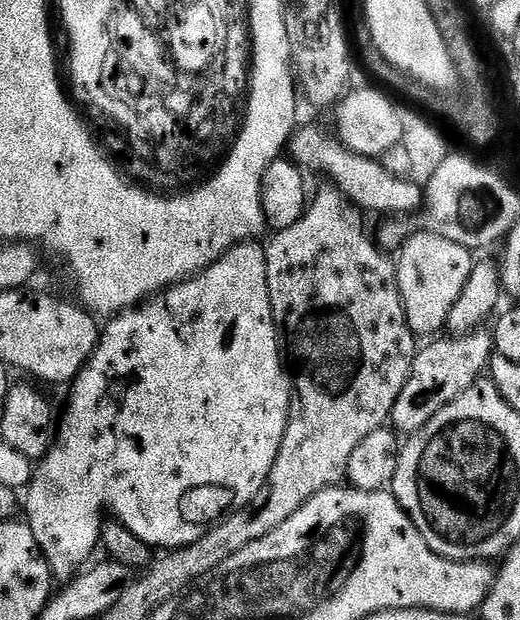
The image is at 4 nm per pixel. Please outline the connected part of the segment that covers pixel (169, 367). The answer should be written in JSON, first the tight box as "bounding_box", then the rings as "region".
{"bounding_box":[23,241,291,580],"region":[[[257,241],[238,243],[206,271],[201,271],[183,283],[168,287],[166,291],[146,299],[136,307],[130,307],[128,311],[122,311],[120,315],[112,316],[106,322],[109,324],[104,324],[101,339],[92,358],[71,384],[73,392],[69,395],[65,416],[62,419],[60,416],[53,447],[40,460],[33,482],[29,484],[23,499],[23,515],[24,511],[26,515],[24,518],[31,533],[35,533],[35,541],[58,580],[72,580],[90,562],[88,559],[92,557],[93,550],[98,550],[101,542],[101,514],[104,511],[110,511],[113,514],[110,516],[116,522],[131,529],[131,533],[135,533],[135,537],[139,537],[139,541],[143,541],[146,548],[176,549],[199,541],[199,537],[217,526],[226,515],[234,515],[244,509],[265,488],[271,465],[275,465],[275,457],[279,457],[279,445],[287,429],[291,384],[277,338],[277,326],[273,320],[271,293],[267,289],[265,247],[259,244]]]}

